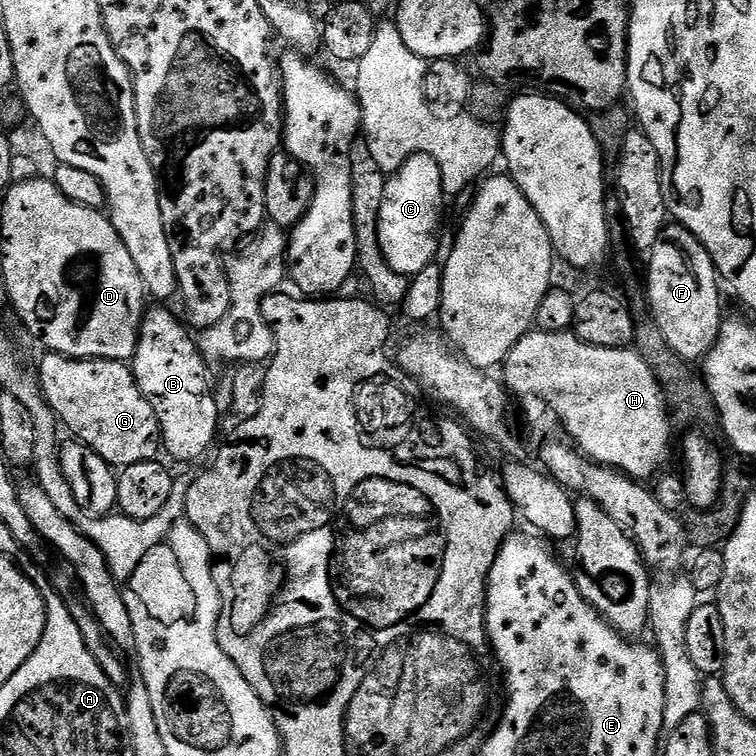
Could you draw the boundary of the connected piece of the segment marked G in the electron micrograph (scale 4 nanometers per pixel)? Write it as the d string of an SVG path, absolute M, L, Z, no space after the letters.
M48 352L40 360L38 375L40 388L44 391L46 402L56 412L57 421L63 427L65 424L76 435L73 437L79 443L97 452L107 464L121 469L138 462L157 459L162 448L160 423L154 414L154 406L150 406L150 402L142 394L127 363L118 360L75 360L72 356Z

